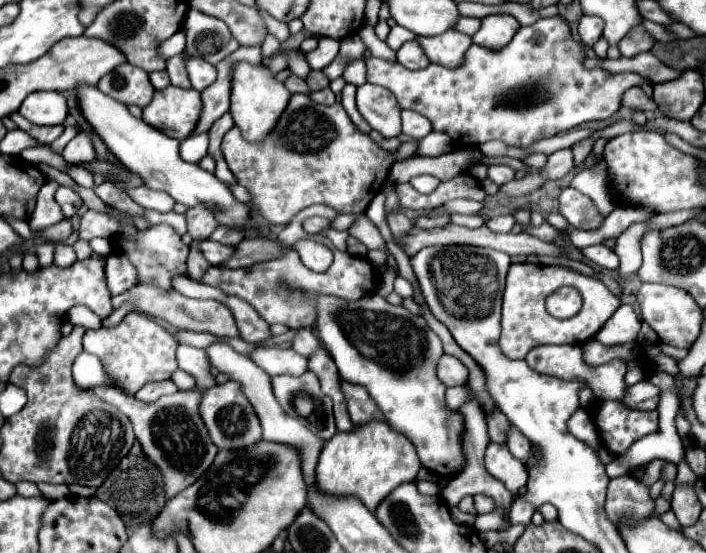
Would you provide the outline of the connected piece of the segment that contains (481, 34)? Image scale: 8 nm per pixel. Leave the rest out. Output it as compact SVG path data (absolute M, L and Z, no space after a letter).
M488 15L482 19L480 31L472 37L474 43L484 47L504 47L520 29L520 23L512 15Z

